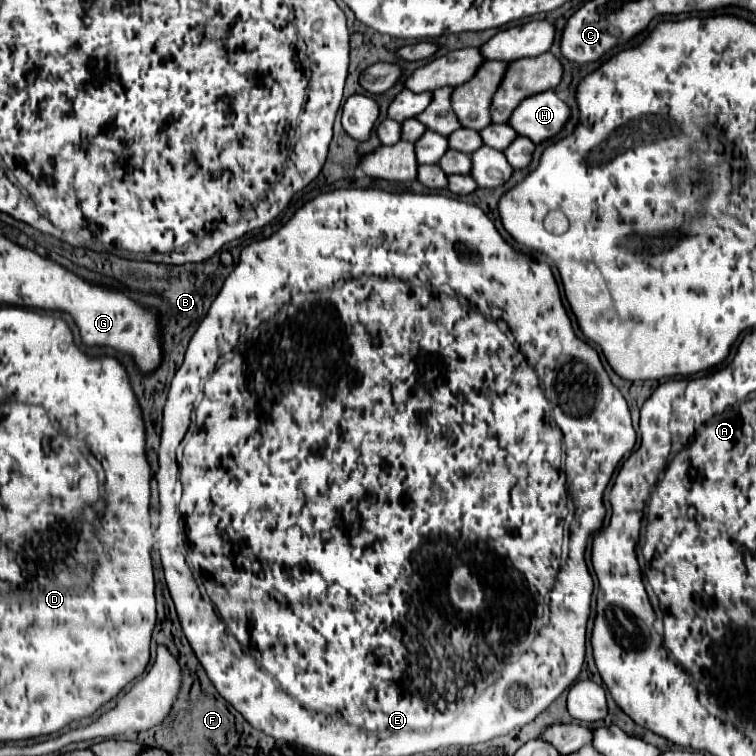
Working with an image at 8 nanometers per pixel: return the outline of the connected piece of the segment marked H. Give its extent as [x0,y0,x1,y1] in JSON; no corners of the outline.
[509,91,569,143]

